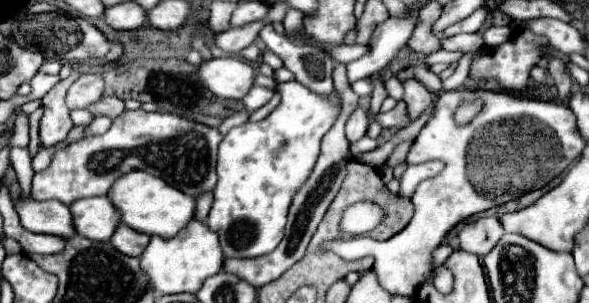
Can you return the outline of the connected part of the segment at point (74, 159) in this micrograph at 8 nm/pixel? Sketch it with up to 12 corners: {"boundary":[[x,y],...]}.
{"boundary":[[126,110],[58,150],[32,198],[70,206],[144,170],[190,196],[216,186],[216,128]]}

